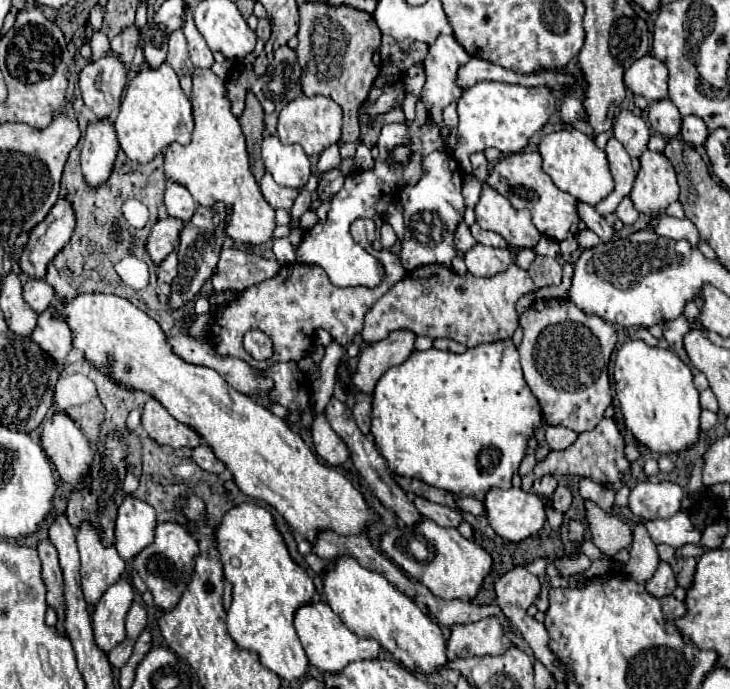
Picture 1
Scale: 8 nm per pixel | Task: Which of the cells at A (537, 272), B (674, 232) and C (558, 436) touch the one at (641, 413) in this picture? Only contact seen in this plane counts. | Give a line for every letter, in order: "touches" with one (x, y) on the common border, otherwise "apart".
A: apart
B: apart
C: apart

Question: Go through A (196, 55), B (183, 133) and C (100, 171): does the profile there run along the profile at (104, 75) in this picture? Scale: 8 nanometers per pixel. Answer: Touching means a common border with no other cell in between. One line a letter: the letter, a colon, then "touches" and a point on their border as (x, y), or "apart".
A: apart
B: touches (122, 97)
C: touches (105, 117)

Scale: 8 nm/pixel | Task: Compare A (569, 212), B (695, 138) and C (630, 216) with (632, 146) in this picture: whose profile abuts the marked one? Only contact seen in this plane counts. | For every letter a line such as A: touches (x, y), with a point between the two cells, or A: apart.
A: apart
B: apart
C: apart

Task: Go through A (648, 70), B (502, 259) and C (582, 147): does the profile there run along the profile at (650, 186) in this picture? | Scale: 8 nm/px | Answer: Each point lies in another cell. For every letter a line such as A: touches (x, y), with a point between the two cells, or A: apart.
A: apart
B: apart
C: apart

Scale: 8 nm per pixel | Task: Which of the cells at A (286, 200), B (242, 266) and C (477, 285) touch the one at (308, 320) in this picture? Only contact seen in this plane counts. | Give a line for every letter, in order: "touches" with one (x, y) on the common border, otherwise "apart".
A: apart
B: touches (262, 280)
C: touches (376, 302)

